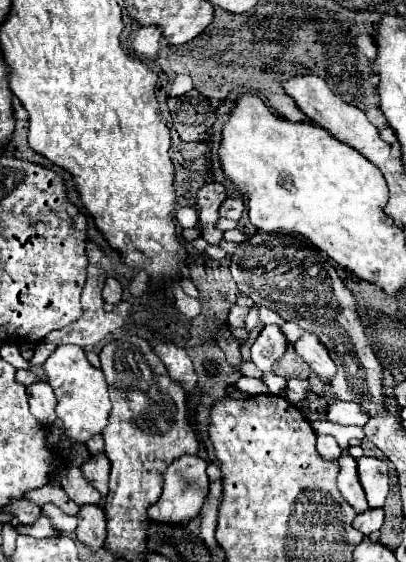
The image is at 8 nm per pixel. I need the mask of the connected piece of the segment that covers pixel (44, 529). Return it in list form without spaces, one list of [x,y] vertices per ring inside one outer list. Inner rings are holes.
[[[42,514],[40,520],[36,520],[36,524],[16,526],[16,532],[22,535],[34,536],[34,538],[48,538],[52,534],[58,534],[58,530],[52,526],[52,522]]]

